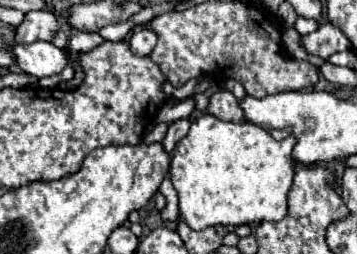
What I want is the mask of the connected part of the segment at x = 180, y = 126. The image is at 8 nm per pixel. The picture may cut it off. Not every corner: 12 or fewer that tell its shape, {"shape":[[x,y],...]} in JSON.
{"shape":[[176,120],[162,146],[172,152],[178,140],[188,134],[190,120]]}

